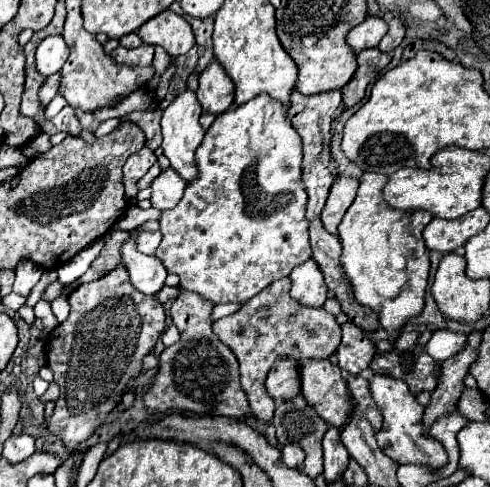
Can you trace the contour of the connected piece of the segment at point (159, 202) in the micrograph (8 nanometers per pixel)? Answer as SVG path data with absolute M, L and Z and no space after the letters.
M165 169L161 175L151 183L151 205L159 211L171 209L183 197L185 181L175 173L175 169Z

